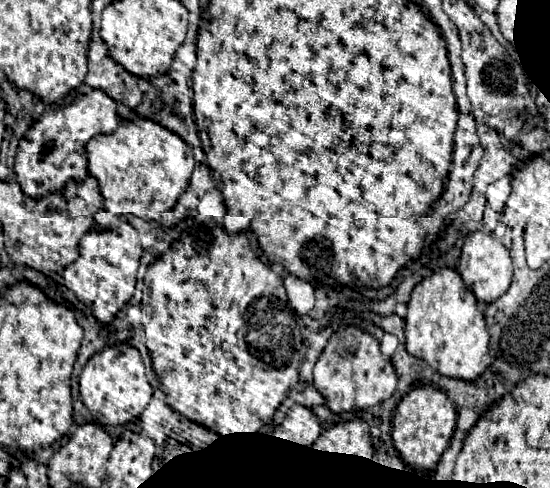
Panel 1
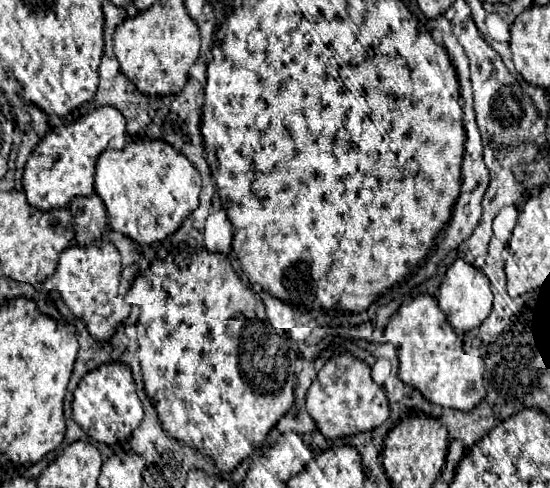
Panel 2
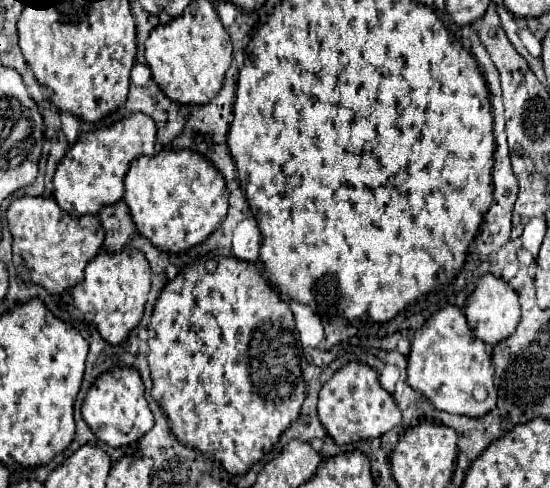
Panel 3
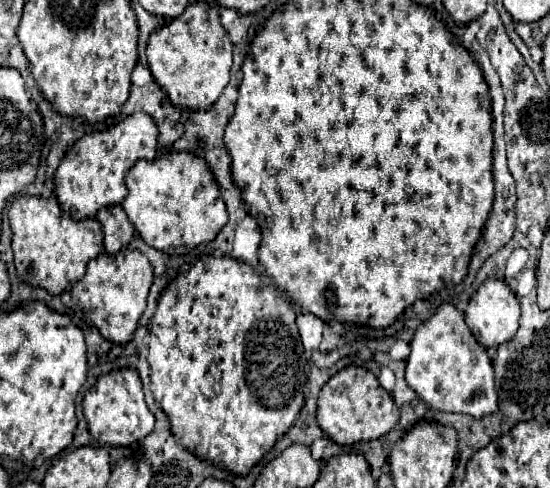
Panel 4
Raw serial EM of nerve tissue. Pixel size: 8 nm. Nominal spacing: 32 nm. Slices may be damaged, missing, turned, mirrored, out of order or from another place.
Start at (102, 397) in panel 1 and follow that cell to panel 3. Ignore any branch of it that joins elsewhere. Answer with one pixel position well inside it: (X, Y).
(115, 407)

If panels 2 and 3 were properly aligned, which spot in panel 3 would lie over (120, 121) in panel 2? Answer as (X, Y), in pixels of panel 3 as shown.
(150, 128)

